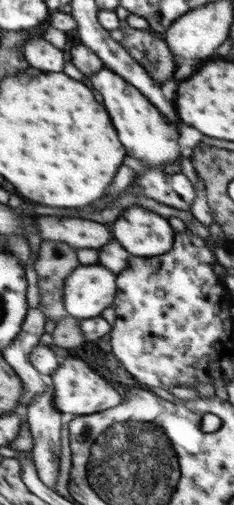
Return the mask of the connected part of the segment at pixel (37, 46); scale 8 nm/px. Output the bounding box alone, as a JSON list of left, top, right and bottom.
[23,37,64,72]

